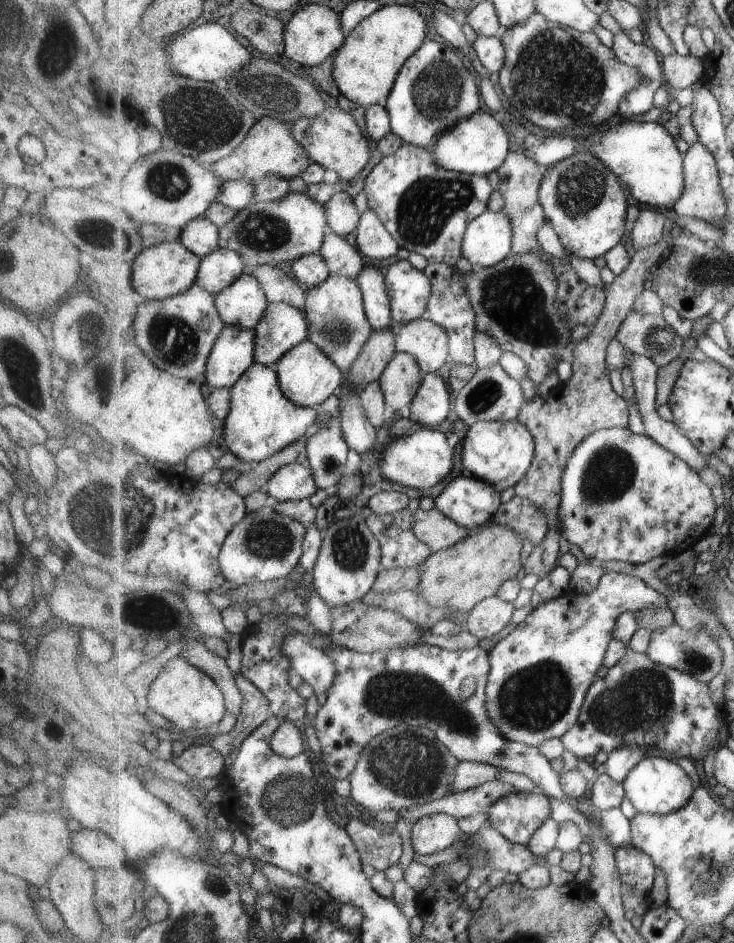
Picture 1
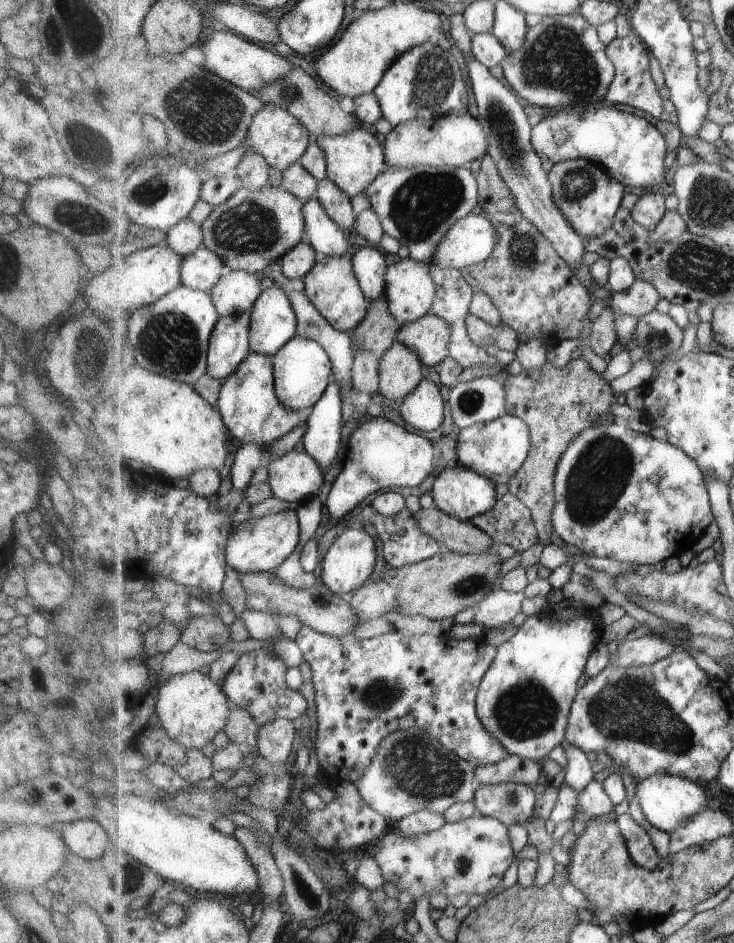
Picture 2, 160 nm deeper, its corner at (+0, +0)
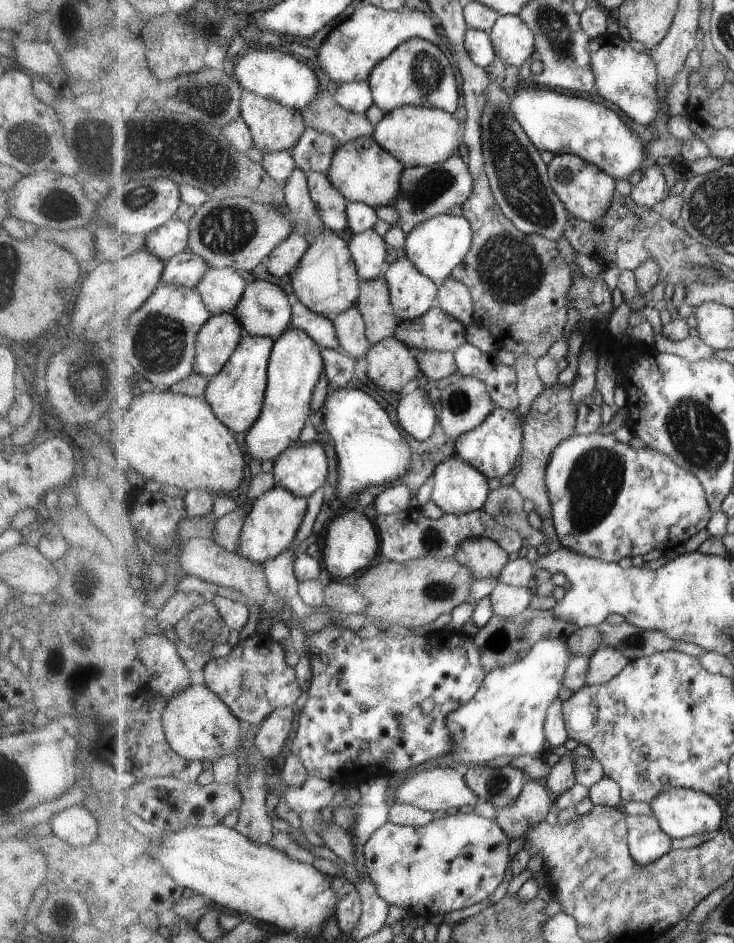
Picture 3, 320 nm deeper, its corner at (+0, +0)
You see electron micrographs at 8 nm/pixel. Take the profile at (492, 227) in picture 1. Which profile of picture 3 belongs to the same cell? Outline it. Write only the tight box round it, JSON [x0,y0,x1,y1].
[405,216,475,287]

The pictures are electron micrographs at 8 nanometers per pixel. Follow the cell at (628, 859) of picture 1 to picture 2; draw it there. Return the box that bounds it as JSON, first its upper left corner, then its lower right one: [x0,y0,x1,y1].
[617,813,663,871]

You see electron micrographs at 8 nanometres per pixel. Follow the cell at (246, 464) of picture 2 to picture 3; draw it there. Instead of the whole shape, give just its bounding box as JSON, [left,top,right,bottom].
[242,326,326,464]

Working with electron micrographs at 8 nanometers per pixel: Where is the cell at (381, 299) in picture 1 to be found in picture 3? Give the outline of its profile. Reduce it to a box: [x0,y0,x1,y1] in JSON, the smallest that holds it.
[348,229,390,281]

